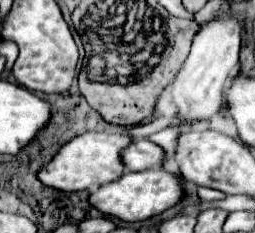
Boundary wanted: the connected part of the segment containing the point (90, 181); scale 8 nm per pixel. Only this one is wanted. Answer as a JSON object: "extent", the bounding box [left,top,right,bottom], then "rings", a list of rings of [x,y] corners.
{"extent":[38,132,134,192],"rings":[[[86,132],[82,136],[72,138],[68,144],[64,144],[54,160],[44,166],[38,174],[38,178],[56,190],[64,192],[76,192],[76,190],[90,190],[98,188],[102,184],[114,182],[124,174],[124,164],[122,164],[122,150],[130,146],[134,138],[130,134],[110,134],[110,132]]]}

